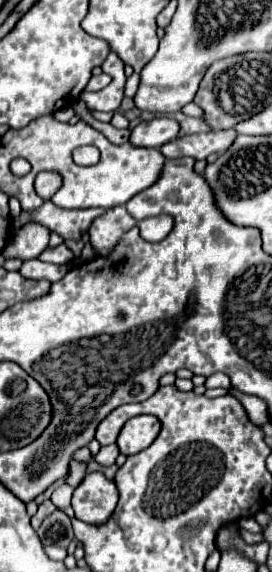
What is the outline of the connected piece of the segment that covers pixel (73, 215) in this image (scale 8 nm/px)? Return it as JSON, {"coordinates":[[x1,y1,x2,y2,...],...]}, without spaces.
{"coordinates":[[46,201,40,209,21,211,20,223,21,227,29,222,40,223,64,239,80,239,98,213,104,213,104,209,60,209]]}

